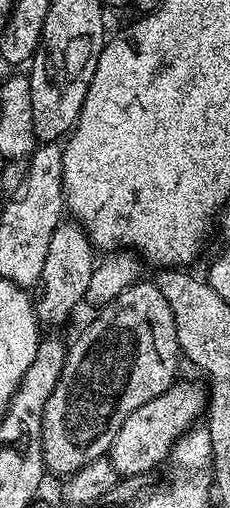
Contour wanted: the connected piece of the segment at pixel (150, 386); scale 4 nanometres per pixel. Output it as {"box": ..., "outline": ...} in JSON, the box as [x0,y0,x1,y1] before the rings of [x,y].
{"box":[41,280,182,476],"outline":[[[142,280],[133,286],[128,286],[126,290],[120,292],[111,300],[109,306],[105,306],[96,311],[93,323],[74,340],[73,346],[68,347],[65,356],[65,367],[59,376],[59,380],[55,384],[55,392],[51,392],[51,396],[47,396],[47,404],[43,408],[43,416],[41,417],[41,451],[43,452],[43,460],[45,461],[45,469],[50,475],[61,474],[60,476],[68,476],[83,468],[84,465],[91,463],[96,458],[106,457],[111,448],[111,444],[115,440],[115,436],[119,432],[119,428],[123,428],[123,420],[127,420],[127,416],[131,416],[131,412],[135,412],[135,408],[139,408],[143,404],[147,404],[151,400],[155,400],[155,396],[159,396],[163,392],[167,392],[167,388],[178,381],[177,360],[182,357],[179,341],[176,340],[174,313],[167,304],[167,299],[160,292],[156,281]]]}

